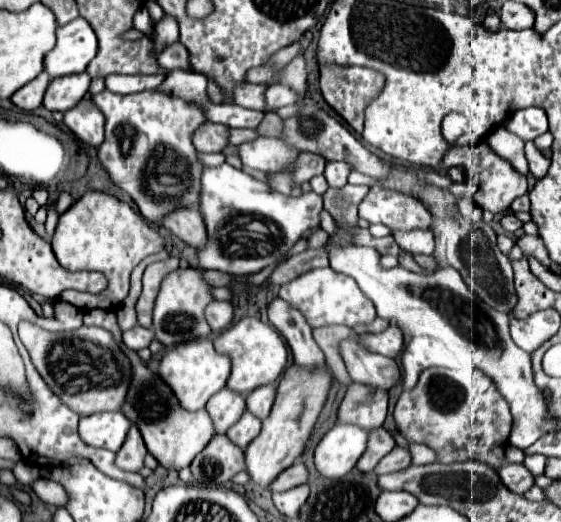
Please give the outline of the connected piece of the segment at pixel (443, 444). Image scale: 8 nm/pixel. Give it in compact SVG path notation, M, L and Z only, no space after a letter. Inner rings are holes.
M429 353L429 364L437 365L437 368L427 368L421 372L417 388L411 392L403 392L397 406L395 406L395 424L397 430L405 434L405 438L409 438L411 442L419 442L419 444L427 444L429 448L433 448L439 456L439 462L465 462L465 460L477 460L477 462L485 462L487 466L493 466L495 470L503 466L503 454L505 454L505 446L509 440L509 424L511 424L511 412L509 412L509 404L505 402L505 398L501 398L497 386L493 386L493 380L485 374L481 374L481 370L473 362L473 378L467 376L459 376L455 378L455 374L451 376L451 370L447 368L439 368L437 361L437 353Z

